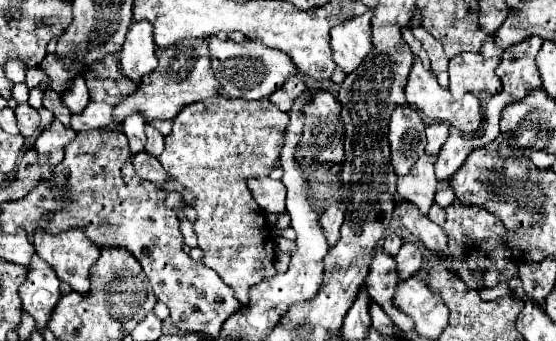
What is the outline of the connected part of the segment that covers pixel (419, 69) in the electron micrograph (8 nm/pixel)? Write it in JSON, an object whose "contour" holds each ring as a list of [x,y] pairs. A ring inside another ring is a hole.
{"contour":[[[415,59],[413,67],[411,67],[409,81],[407,81],[407,87],[405,87],[405,95],[407,95],[407,103],[417,107],[417,109],[421,109],[427,117],[431,117],[435,121],[445,121],[445,123],[457,127],[463,133],[473,133],[481,125],[481,105],[479,105],[479,99],[475,95],[467,95],[461,101],[453,99],[453,95],[437,83],[435,75],[429,69],[425,69],[419,59]]]}

